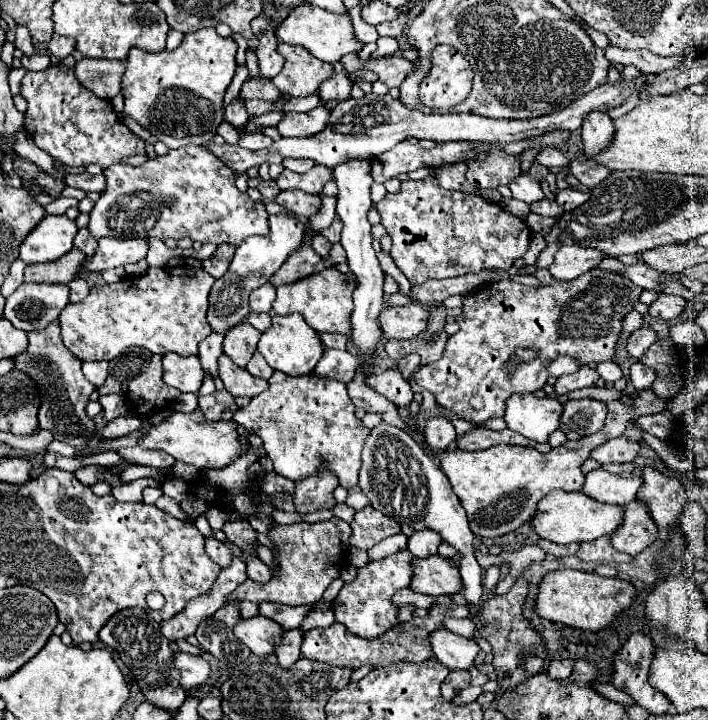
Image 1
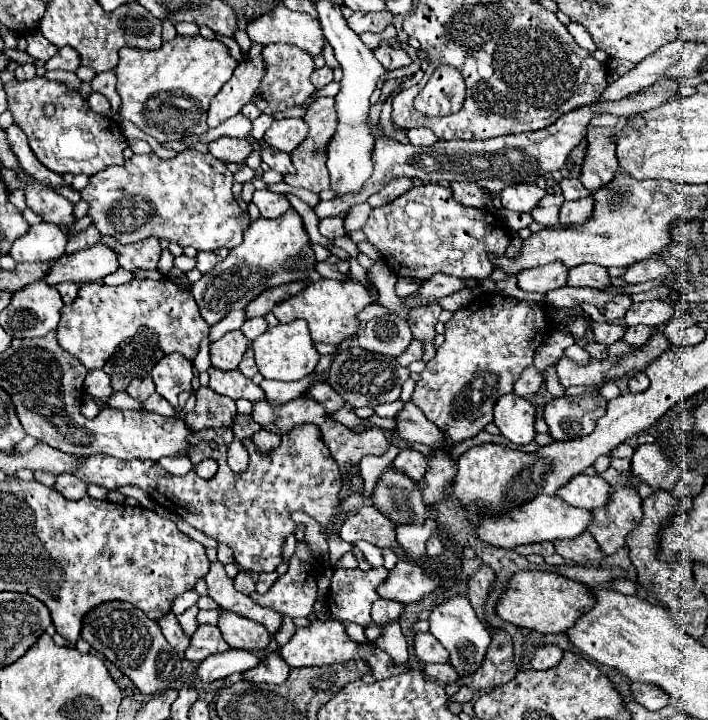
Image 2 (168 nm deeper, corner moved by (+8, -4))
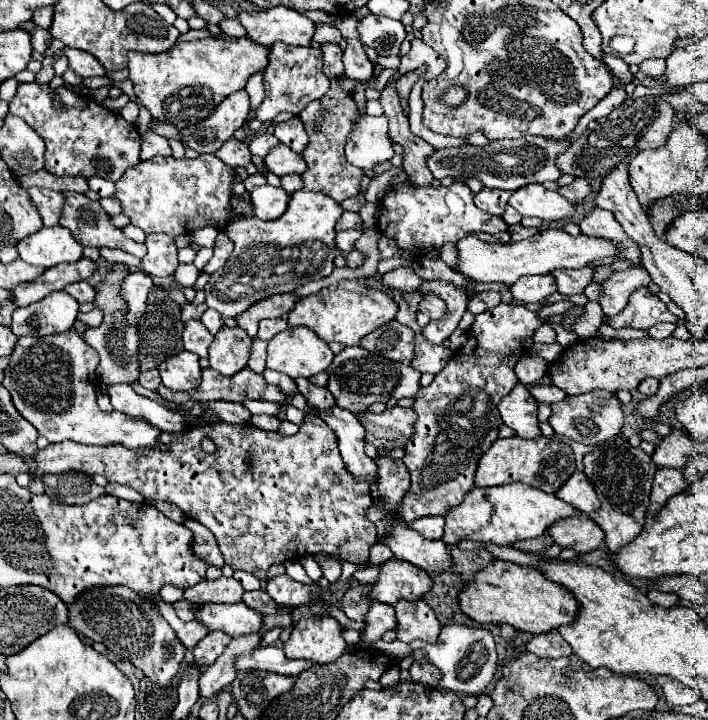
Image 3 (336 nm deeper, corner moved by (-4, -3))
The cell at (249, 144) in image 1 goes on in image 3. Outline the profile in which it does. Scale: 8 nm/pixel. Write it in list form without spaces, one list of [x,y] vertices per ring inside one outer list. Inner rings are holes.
[[[238,138],[226,140],[226,142],[216,150],[216,156],[218,156],[224,164],[228,164],[228,166],[232,166],[232,168],[252,164],[252,154],[250,154],[248,146],[246,146],[242,140],[238,140]]]

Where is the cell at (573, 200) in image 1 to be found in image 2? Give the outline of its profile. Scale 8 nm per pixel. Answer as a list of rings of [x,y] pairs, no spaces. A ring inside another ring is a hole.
[[[592,197],[578,199],[578,201],[564,201],[560,209],[560,225],[580,225],[592,217],[594,201]]]

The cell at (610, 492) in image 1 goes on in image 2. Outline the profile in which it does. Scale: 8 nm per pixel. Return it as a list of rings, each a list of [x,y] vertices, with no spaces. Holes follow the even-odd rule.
[[[574,475],[564,487],[556,491],[560,499],[564,499],[572,507],[582,507],[594,511],[608,503],[608,493],[612,487],[600,475]]]

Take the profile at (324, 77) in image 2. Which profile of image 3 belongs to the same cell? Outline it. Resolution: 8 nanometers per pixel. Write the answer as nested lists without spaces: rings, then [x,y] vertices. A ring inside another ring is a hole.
[[[322,44],[322,54],[324,54],[324,74],[328,78],[344,76],[342,48],[338,44]]]

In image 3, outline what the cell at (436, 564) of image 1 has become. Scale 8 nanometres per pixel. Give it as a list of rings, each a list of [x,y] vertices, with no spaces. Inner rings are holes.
[[[392,558],[380,566],[380,576],[374,582],[370,596],[394,606],[396,600],[422,600],[430,588],[432,578],[428,572]]]

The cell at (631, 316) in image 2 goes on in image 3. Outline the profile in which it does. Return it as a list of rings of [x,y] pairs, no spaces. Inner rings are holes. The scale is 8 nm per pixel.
[[[638,288],[630,300],[628,306],[610,318],[610,326],[614,328],[650,328],[656,322],[678,322],[678,318],[666,308],[666,304],[648,292],[648,288]]]

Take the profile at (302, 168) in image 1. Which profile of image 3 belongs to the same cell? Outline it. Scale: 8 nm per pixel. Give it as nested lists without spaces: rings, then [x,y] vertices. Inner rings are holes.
[[[276,144],[276,148],[268,150],[268,154],[264,156],[264,164],[268,166],[270,172],[274,172],[276,176],[284,176],[284,174],[302,174],[306,172],[306,164],[302,154],[292,152],[288,146],[284,144]]]

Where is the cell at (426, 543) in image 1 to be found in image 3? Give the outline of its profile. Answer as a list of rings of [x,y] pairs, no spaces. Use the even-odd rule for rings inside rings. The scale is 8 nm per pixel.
[[[428,516],[428,518],[420,518],[414,520],[410,526],[420,532],[426,540],[440,540],[444,534],[444,518],[442,516]]]

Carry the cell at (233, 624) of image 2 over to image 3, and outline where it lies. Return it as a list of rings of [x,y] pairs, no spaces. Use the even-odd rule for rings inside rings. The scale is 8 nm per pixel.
[[[244,602],[238,604],[202,604],[196,618],[208,624],[210,630],[222,630],[234,636],[250,636],[258,634],[264,628],[264,616],[260,612],[252,612]]]

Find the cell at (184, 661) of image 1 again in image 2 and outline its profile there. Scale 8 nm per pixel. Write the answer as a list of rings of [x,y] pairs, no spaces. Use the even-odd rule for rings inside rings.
[[[228,649],[224,653],[214,653],[206,657],[198,665],[198,678],[205,682],[211,683],[218,679],[223,679],[232,675],[232,673],[244,673],[260,663],[260,657],[244,651],[244,649]]]

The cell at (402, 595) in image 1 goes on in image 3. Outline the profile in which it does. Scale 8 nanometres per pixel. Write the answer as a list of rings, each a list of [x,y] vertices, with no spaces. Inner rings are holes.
[[[376,602],[376,604],[372,604],[372,608],[366,616],[366,622],[368,622],[368,628],[364,634],[364,642],[378,640],[386,630],[396,628],[396,610],[394,610],[394,606]]]

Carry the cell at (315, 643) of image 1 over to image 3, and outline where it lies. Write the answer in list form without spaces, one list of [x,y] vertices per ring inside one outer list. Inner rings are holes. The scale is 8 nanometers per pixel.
[[[310,616],[296,622],[290,640],[284,644],[284,652],[294,660],[312,660],[316,664],[326,664],[338,660],[346,652],[346,640],[342,636],[344,628],[332,616]]]

